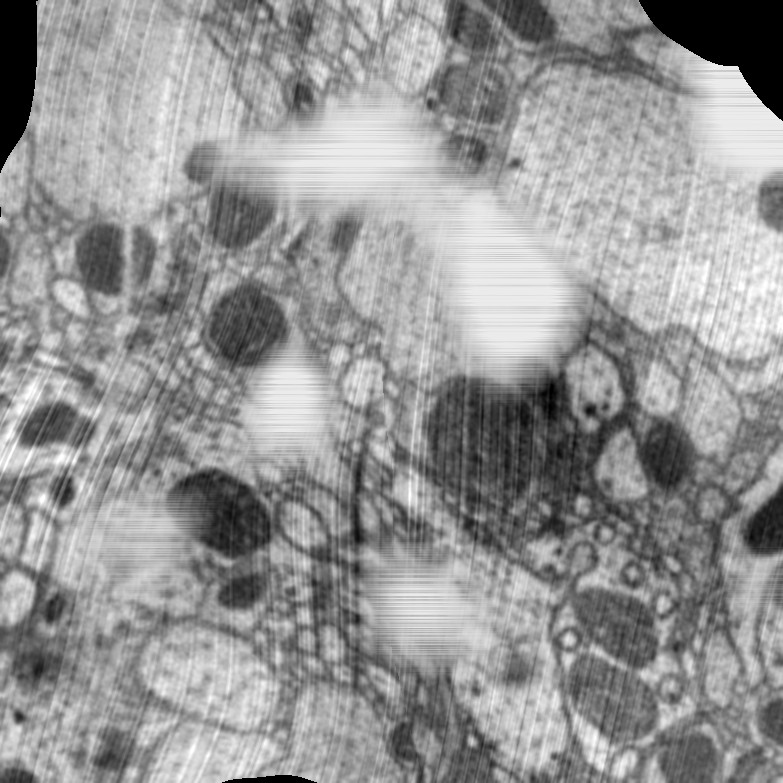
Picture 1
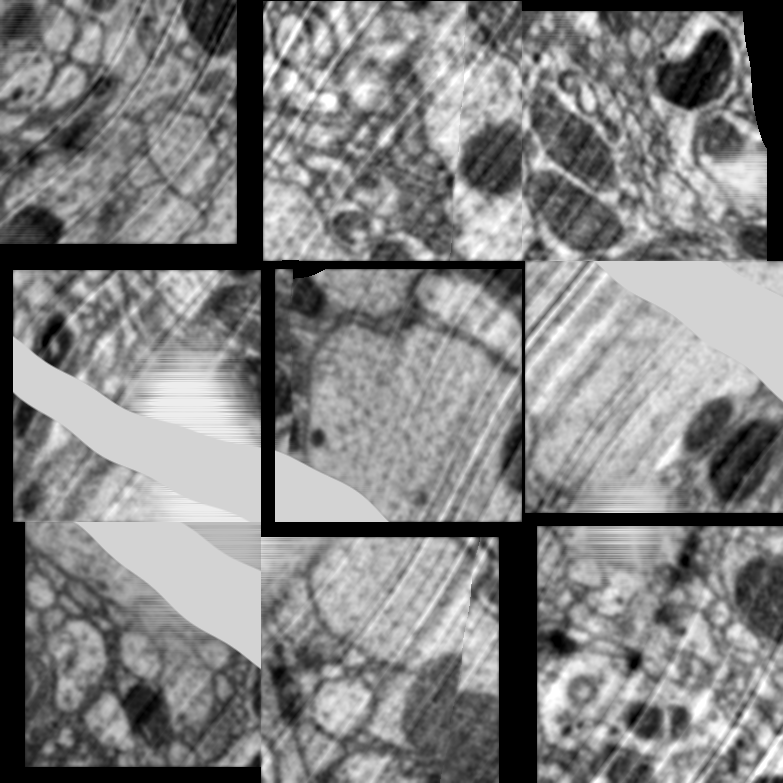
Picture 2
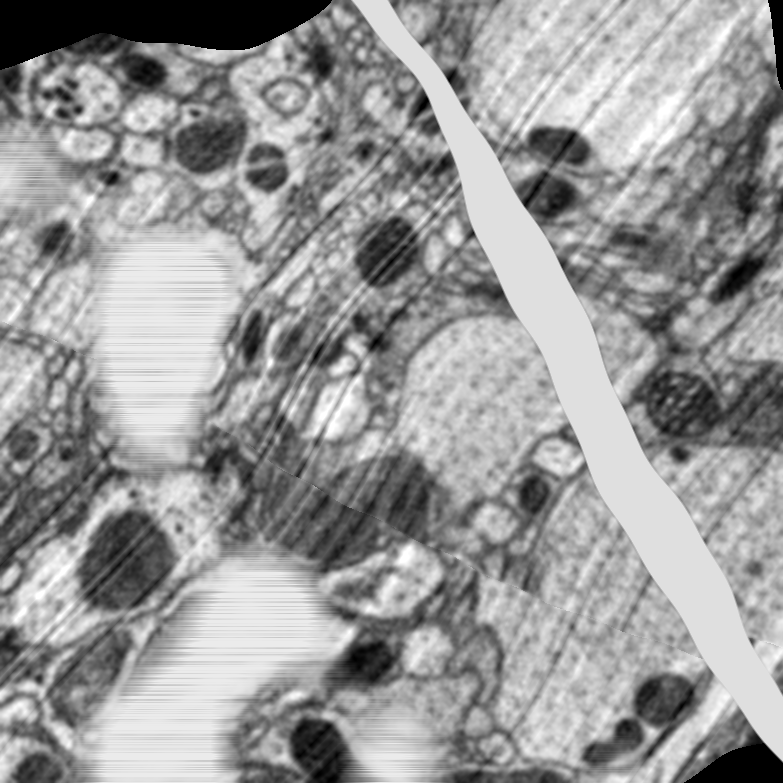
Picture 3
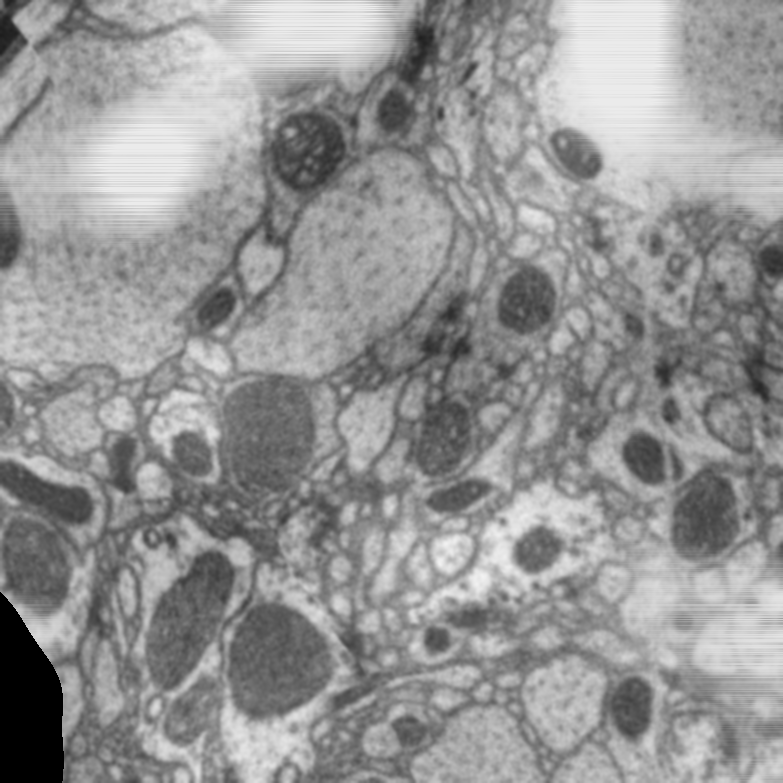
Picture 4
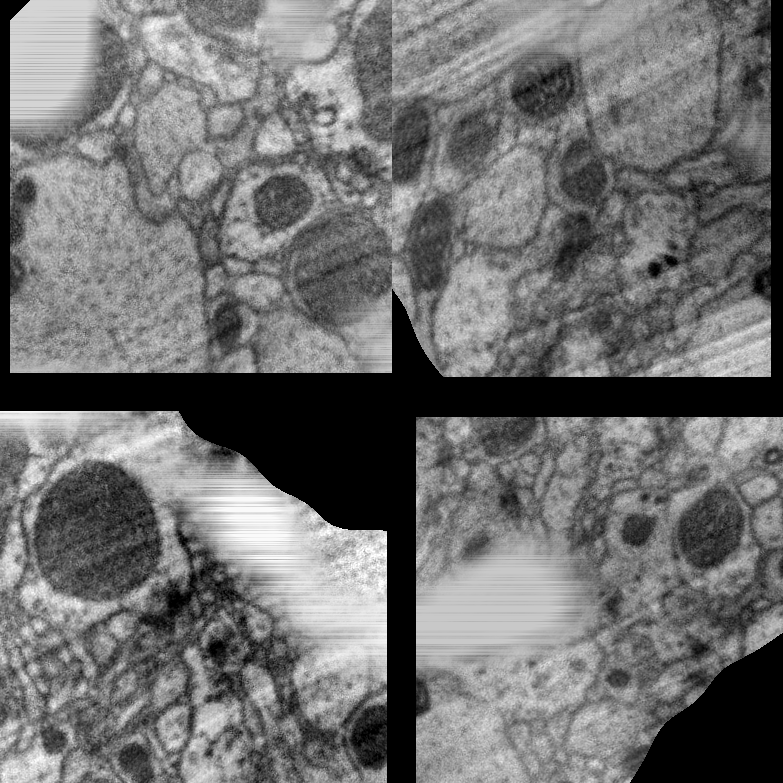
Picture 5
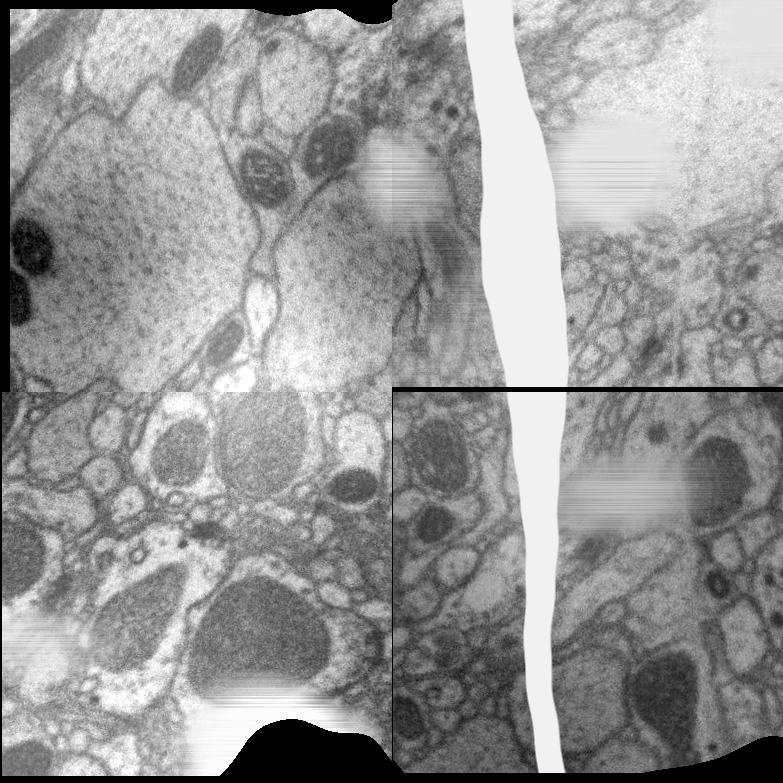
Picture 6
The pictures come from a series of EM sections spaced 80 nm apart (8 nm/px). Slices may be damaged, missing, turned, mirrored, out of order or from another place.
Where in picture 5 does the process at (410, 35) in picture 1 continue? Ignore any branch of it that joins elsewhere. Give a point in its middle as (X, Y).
(504, 204)

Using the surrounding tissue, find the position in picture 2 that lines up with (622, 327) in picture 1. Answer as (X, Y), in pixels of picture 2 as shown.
(99, 597)

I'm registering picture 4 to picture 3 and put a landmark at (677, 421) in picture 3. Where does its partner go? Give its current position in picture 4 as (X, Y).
(291, 158)

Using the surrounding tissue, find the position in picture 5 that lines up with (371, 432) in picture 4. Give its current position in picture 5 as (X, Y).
(34, 776)

